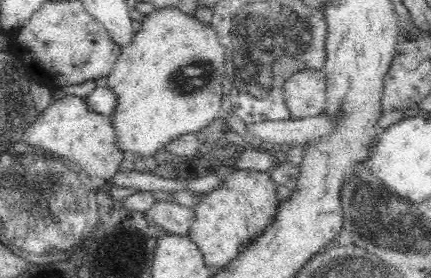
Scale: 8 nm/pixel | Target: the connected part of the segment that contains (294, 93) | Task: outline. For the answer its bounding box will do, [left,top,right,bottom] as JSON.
[283,69,326,119]

